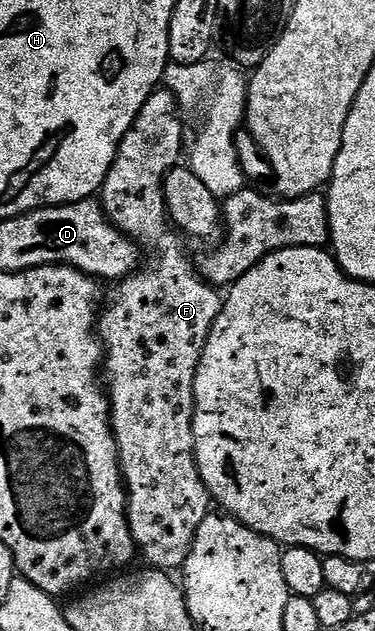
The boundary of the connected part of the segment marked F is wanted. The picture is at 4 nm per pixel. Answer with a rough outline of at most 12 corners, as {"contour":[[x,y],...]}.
{"contour":[[162,86],[118,144],[106,218],[151,256],[96,329],[154,570],[211,515],[194,383],[222,309],[166,215],[184,116]]}

